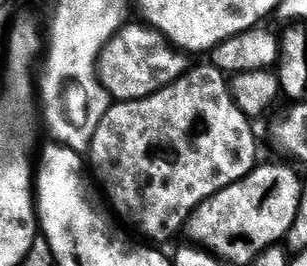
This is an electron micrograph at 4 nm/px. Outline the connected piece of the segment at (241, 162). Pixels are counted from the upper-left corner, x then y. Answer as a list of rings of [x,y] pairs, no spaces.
[[[212,63],[196,69],[194,66],[181,79],[145,99],[112,104],[105,119],[101,119],[89,150],[89,165],[105,197],[107,192],[109,205],[111,200],[114,216],[128,230],[136,229],[143,236],[140,238],[151,243],[169,240],[184,228],[187,218],[202,201],[208,201],[217,191],[237,183],[256,168],[253,121],[231,96],[228,82],[224,72]]]

